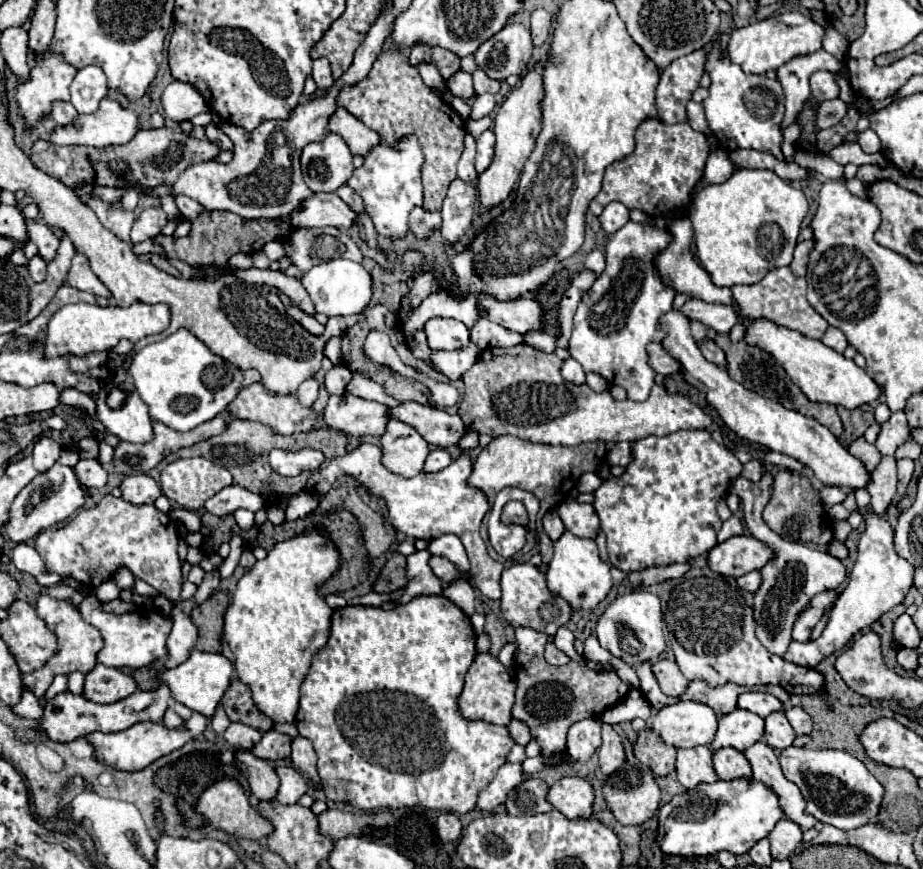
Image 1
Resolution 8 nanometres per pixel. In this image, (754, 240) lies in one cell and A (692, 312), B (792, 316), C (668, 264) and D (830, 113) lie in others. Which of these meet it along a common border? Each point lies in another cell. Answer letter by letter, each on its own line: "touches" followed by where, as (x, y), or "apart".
A: apart
B: touches (761, 278)
C: touches (711, 278)
D: apart

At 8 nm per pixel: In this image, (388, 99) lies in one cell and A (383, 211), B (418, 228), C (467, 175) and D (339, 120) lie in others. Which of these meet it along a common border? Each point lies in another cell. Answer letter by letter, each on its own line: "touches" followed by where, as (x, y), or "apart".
A: touches (423, 158)
B: touches (430, 211)
C: touches (460, 155)
D: touches (361, 121)

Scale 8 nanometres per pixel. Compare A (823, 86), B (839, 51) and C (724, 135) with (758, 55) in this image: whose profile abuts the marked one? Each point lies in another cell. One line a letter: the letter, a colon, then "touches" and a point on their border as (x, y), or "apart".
A: apart
B: touches (822, 39)
C: touches (741, 67)

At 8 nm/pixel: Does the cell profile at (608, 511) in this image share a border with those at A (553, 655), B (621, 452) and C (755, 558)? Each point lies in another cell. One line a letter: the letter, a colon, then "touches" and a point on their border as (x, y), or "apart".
A: apart
B: touches (630, 454)
C: touches (711, 549)

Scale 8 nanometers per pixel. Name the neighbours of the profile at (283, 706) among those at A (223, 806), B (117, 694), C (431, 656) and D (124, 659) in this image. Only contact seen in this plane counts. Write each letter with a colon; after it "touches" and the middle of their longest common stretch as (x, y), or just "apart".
A: apart
B: apart
C: touches (310, 665)
D: apart

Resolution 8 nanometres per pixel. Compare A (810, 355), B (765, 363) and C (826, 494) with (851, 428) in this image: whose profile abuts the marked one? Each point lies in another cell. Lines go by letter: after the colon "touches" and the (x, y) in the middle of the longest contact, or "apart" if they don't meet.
A: touches (849, 408)
B: touches (840, 420)
C: apart

